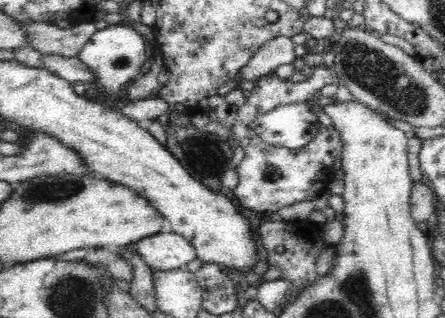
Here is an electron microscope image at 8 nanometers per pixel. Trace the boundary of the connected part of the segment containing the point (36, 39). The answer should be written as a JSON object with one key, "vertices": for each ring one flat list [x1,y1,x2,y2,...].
{"vertices":[[90,17,74,22,69,29,60,28,50,23,28,22,25,24,26,37,30,47,45,54,64,57,76,57,80,49,97,31,94,20]]}

